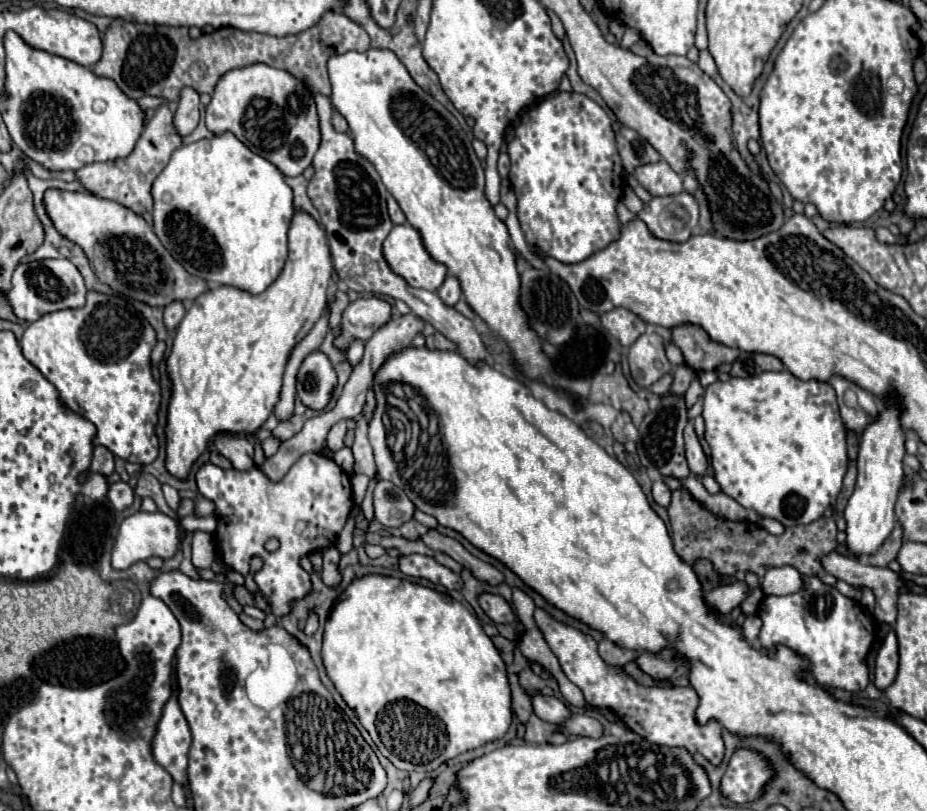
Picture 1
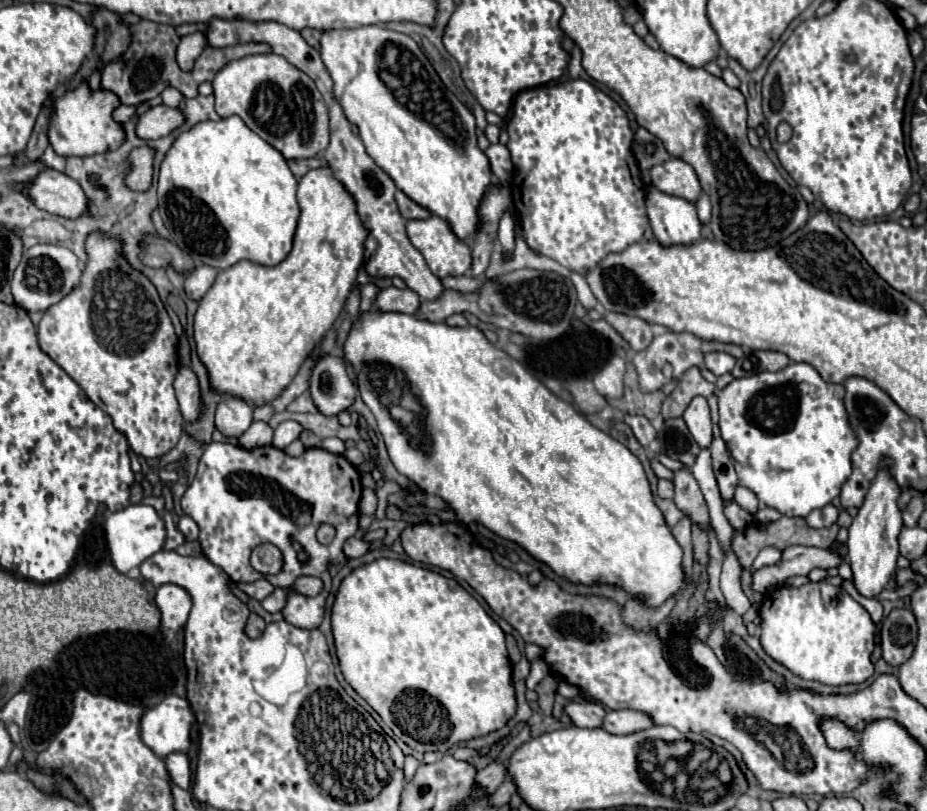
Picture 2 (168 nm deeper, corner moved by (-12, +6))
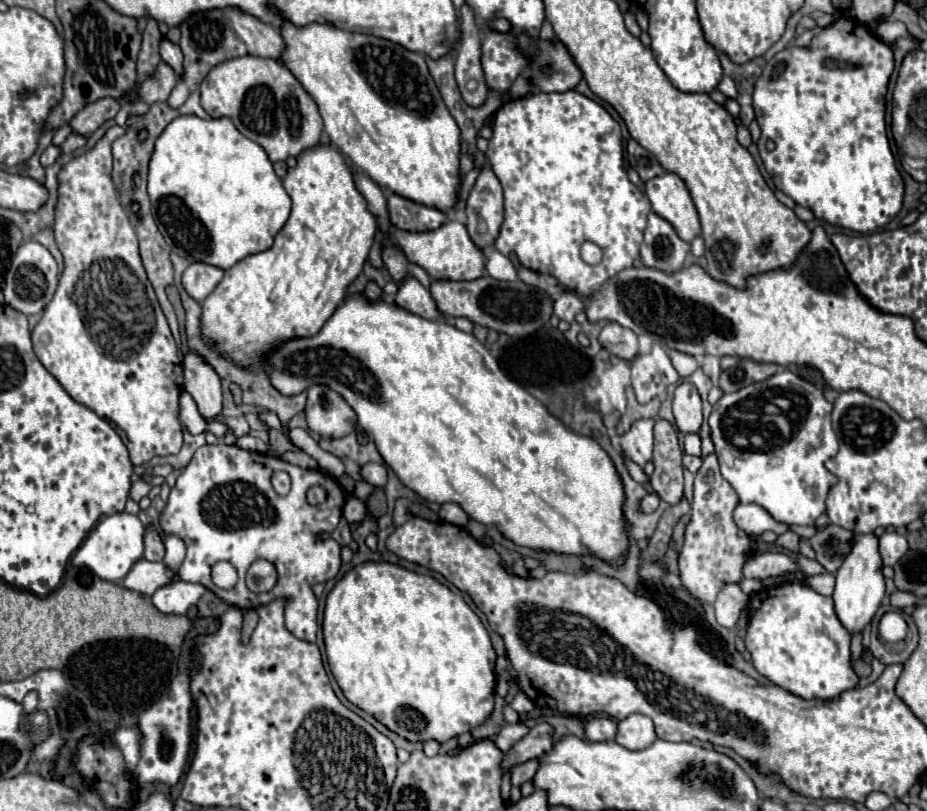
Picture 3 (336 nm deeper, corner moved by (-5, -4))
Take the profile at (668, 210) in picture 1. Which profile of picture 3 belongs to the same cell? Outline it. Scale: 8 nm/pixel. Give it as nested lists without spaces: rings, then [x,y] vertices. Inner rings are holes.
[[[655,212],[647,216],[645,242],[641,246],[641,260],[645,266],[659,268],[663,272],[677,272],[689,250],[691,244],[679,240],[675,228],[671,228],[667,220]]]

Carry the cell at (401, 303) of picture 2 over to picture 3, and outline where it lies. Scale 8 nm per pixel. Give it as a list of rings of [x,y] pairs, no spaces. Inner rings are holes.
[[[407,278],[401,284],[401,288],[399,288],[397,296],[395,296],[395,304],[399,308],[409,310],[409,312],[413,312],[413,314],[417,314],[421,318],[427,318],[427,320],[441,318],[429,290],[423,288],[415,278]]]

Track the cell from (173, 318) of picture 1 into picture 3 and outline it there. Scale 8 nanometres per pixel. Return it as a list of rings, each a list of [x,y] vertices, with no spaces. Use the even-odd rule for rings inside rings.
[[[191,264],[183,272],[181,282],[183,282],[185,292],[193,300],[201,302],[215,290],[215,286],[221,282],[221,278],[223,278],[221,268],[215,268],[215,266],[209,266],[209,264]]]

